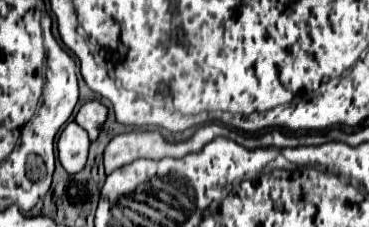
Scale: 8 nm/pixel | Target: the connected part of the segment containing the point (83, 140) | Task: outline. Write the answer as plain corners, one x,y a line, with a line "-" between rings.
67,123
57,141
59,161
67,173
79,173
85,167
87,151
89,151
89,137
87,133
75,123

